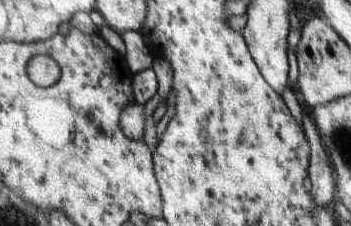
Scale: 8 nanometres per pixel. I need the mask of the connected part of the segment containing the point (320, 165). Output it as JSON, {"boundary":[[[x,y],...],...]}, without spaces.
{"boundary":[[[307,116],[302,117],[301,127],[310,147],[308,158],[308,179],[311,183],[310,197],[318,207],[331,205],[335,176],[328,155],[322,147],[320,135],[318,135],[312,119]]]}

